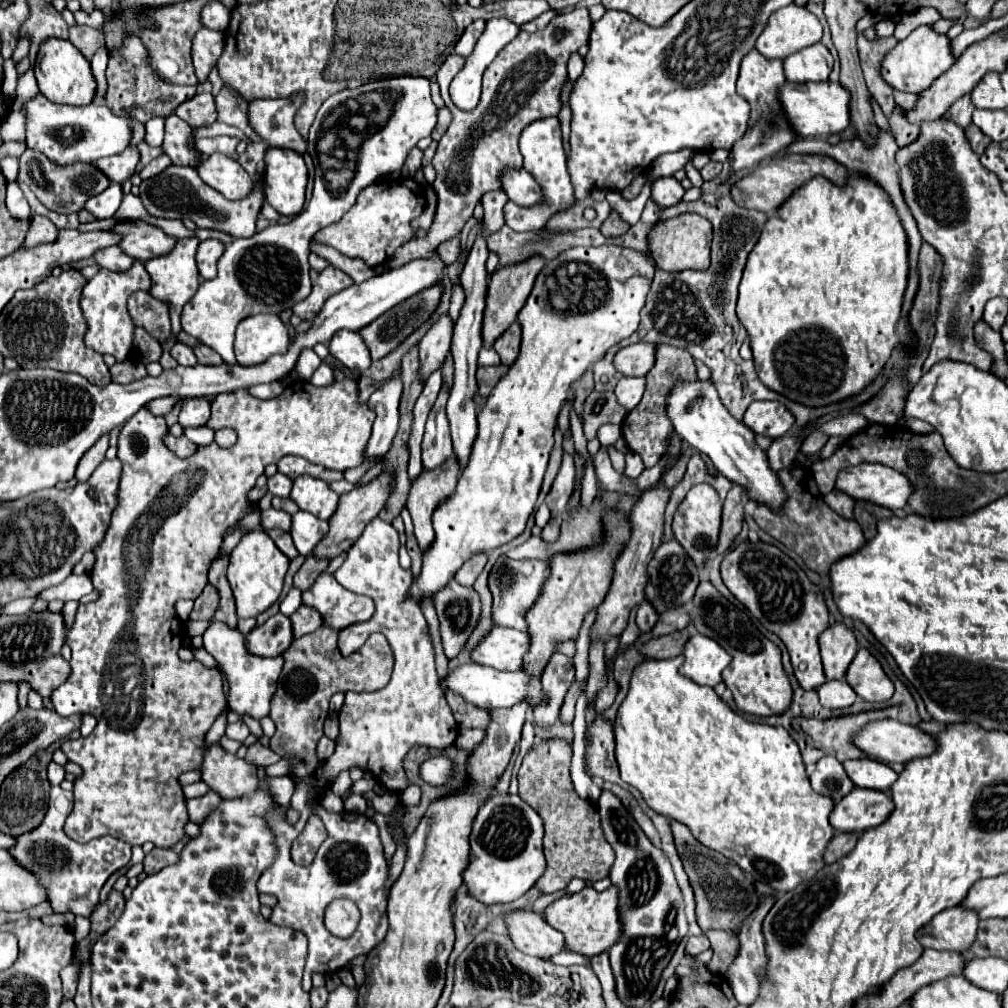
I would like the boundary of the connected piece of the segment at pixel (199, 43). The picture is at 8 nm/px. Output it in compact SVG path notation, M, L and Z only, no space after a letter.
M199 29L193 37L193 65L199 83L207 81L207 75L217 65L217 57L221 57L225 47L225 37L213 29Z

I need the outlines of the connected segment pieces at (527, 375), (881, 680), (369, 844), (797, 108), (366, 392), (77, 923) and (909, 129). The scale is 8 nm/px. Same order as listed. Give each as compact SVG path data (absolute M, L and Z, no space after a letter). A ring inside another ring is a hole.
M617 245L569 247L555 259L547 261L547 265L541 269L533 291L517 317L523 331L519 357L491 391L485 407L479 411L479 433L453 497L449 497L449 501L441 501L433 513L435 541L423 553L421 573L409 589L409 595L417 603L421 603L425 597L433 599L433 593L445 589L463 563L473 555L489 553L523 533L541 491L543 475L553 451L557 415L569 397L569 387L587 371L589 365L599 361L607 349L637 331L639 311L645 305L653 271L655 265L649 257Z
M859 649L859 653L847 669L845 679L859 697L871 703L889 701L895 691L883 667L867 649Z
M299 781L295 785L295 793L291 797L291 807L299 809L301 817L295 825L287 825L285 821L285 809L279 807L271 815L267 815L267 821L277 837L277 847L279 855L275 857L273 865L259 877L259 891L261 893L271 893L279 899L279 903L273 909L271 921L275 925L283 927L293 927L297 931L303 931L309 939L309 955L307 955L307 965L303 971L303 990L311 991L311 975L313 973L335 973L337 969L345 967L353 957L357 955L367 955L379 941L383 941L387 933L387 921L383 921L385 909L387 909L387 895L391 885L397 881L397 877L403 871L405 855L407 855L407 843L405 843L405 833L397 831L399 817L387 815L387 829L389 835L397 847L395 855L391 857L391 863L385 859L385 849L381 843L379 827L371 819L359 813L329 813L321 809L321 805L311 799L309 801L309 785L305 781ZM309 815L319 815L321 821L325 823L329 837L321 845L315 861L309 867L297 867L289 853L291 853L291 843L301 835L301 829ZM335 899L351 899L357 903L361 911L361 921L357 931L349 939L339 939L331 935L325 929L323 917L325 909L331 901Z
M837 81L825 83L785 83L779 91L783 109L799 137L821 137L841 133L849 127L849 91Z
M360 377L358 381L359 403L366 403L371 394L381 387L381 383L383 383L383 381L375 381L369 377Z
M76 916L74 920L74 937L76 943L82 941L90 932L91 923L89 918L84 916Z
M895 105L895 109L893 109L893 113L889 117L889 125L891 125L893 137L899 147L909 145L919 135L919 125L909 125L909 121L905 121L905 111L899 105Z

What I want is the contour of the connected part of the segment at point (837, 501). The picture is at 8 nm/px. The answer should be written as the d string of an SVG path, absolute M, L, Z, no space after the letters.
M833 489L833 491L829 491L825 497L823 497L825 501L827 501L827 505L833 509L833 511L837 511L841 517L853 517L853 499L847 495L847 493L841 493L839 489Z

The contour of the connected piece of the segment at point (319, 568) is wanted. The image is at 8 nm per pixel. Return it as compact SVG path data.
M307 557L305 563L301 565L301 569L295 573L293 577L293 587L301 589L301 591L307 591L315 579L325 571L325 567L329 565L327 559L315 559L315 557Z

